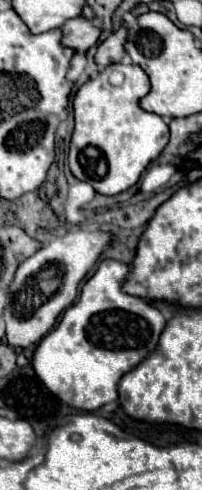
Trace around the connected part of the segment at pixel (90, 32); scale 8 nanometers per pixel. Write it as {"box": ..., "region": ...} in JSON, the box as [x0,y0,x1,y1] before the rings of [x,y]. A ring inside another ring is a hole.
{"box":[63,16,101,52],"region":[[[77,16],[63,26],[63,44],[71,46],[75,52],[87,52],[91,46],[97,44],[101,36],[101,28],[97,22]]]}

